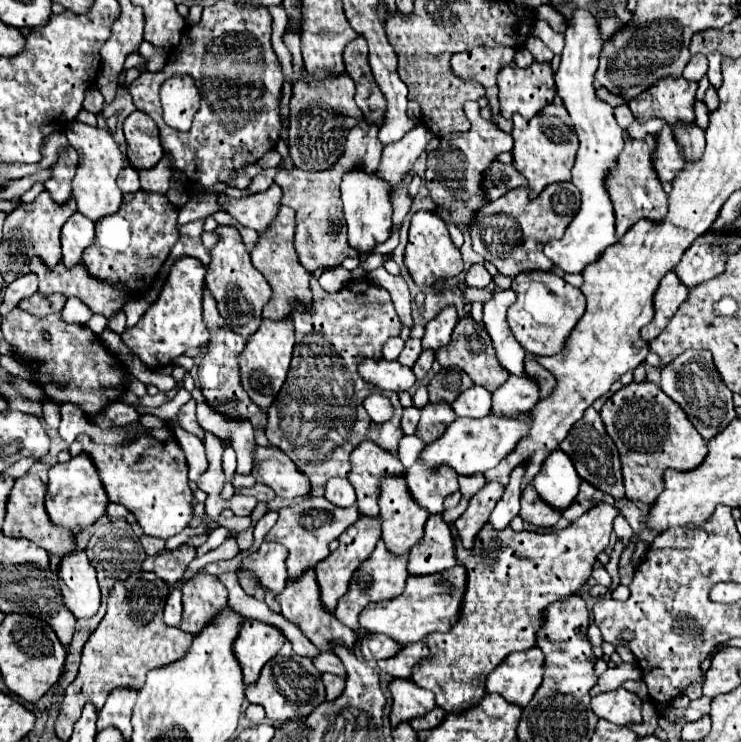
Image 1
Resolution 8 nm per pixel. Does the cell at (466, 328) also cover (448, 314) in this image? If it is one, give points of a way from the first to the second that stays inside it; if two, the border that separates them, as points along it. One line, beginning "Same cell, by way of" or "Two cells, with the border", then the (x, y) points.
Two cells, with the border (435, 353), (438, 350), (444, 349), (446, 346), (448, 346), (454, 328), (456, 327), (456, 324), (459, 321)

